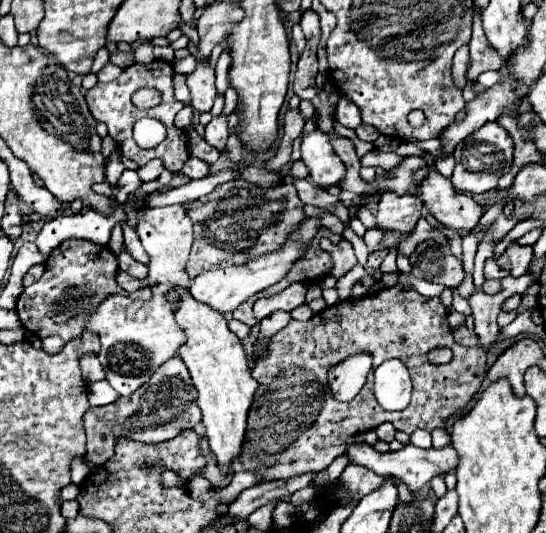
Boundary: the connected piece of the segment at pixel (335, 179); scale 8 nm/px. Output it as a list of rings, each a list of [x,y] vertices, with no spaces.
[[[315,129],[313,133],[303,137],[303,161],[309,169],[309,177],[315,185],[327,189],[333,185],[339,185],[345,177],[345,165],[331,149],[331,143],[327,141],[325,133]]]

